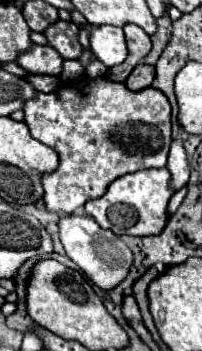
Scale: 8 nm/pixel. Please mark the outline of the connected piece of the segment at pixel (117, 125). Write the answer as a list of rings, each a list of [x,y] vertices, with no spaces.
[[[106,76],[84,77],[78,82],[66,84],[52,94],[38,92],[36,98],[24,102],[24,122],[30,128],[32,138],[54,148],[60,156],[60,164],[54,172],[42,174],[44,204],[48,212],[72,214],[82,210],[84,202],[98,198],[106,192],[108,184],[124,174],[138,172],[142,168],[164,168],[166,154],[170,150],[170,102],[158,88],[130,90],[124,82],[114,82]]]

